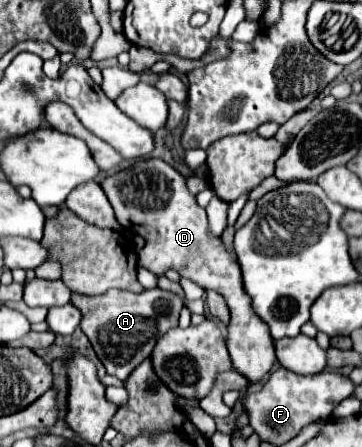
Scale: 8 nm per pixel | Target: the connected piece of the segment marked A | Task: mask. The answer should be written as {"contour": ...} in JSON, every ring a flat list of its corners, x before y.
{"contour":[[160,287,146,289,142,293,110,289,104,295,88,297,72,293,70,303,80,309,82,321,80,329,90,339,98,359,104,363,108,375,118,379,128,379,128,375,146,359,154,349,154,343,172,327,178,327,178,313,182,309,182,299]]}

